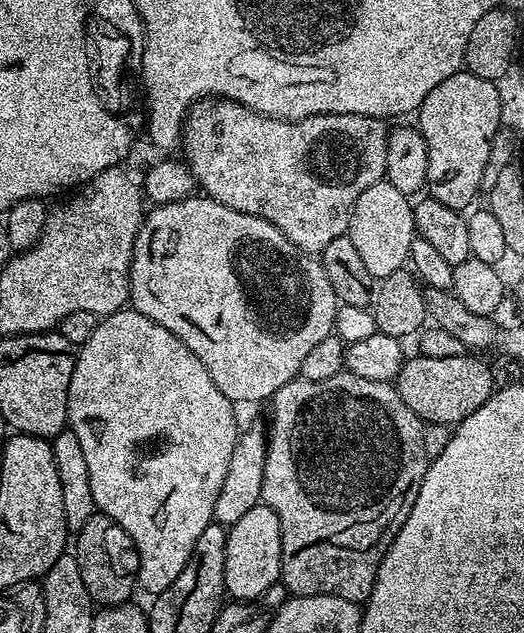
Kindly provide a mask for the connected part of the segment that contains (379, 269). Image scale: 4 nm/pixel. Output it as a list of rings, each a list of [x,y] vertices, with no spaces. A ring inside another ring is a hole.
[[[385,179],[372,183],[350,212],[348,234],[357,254],[363,259],[371,279],[392,275],[392,271],[403,268],[410,260],[410,248],[416,236],[414,232],[414,205],[392,183]]]

